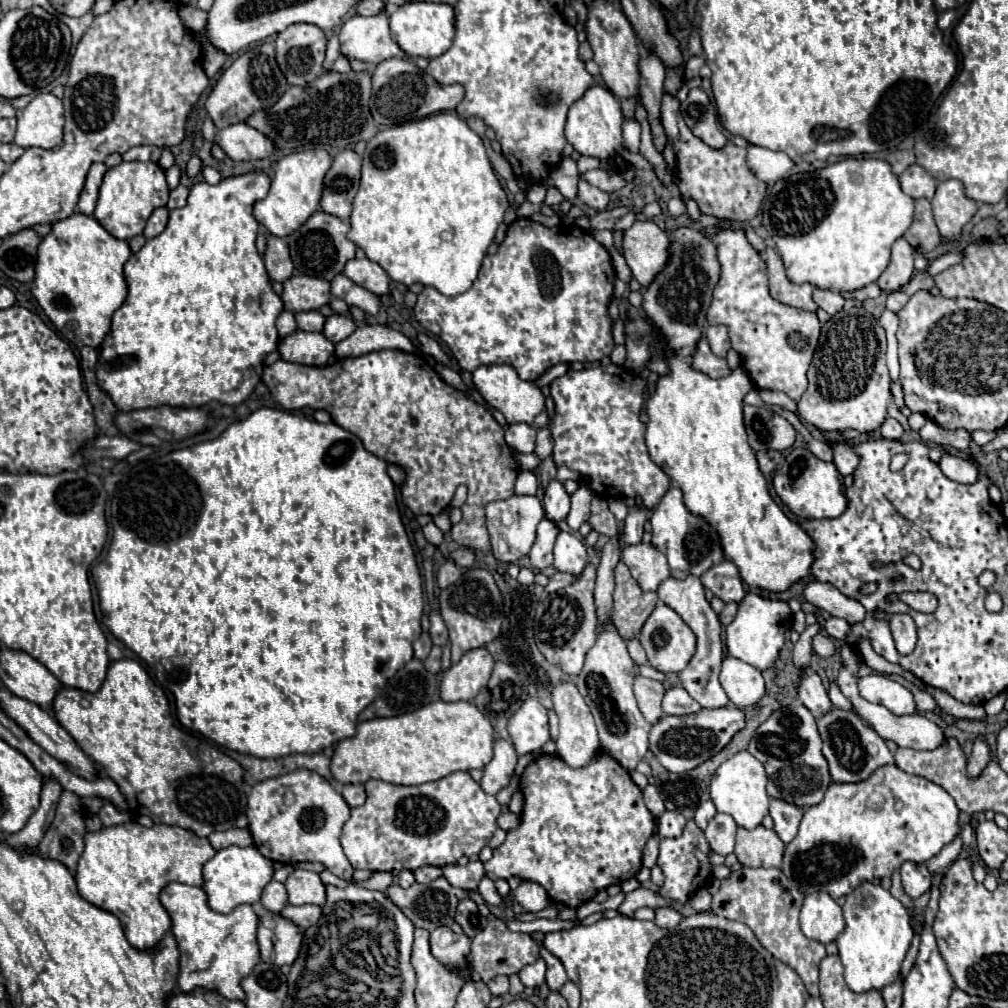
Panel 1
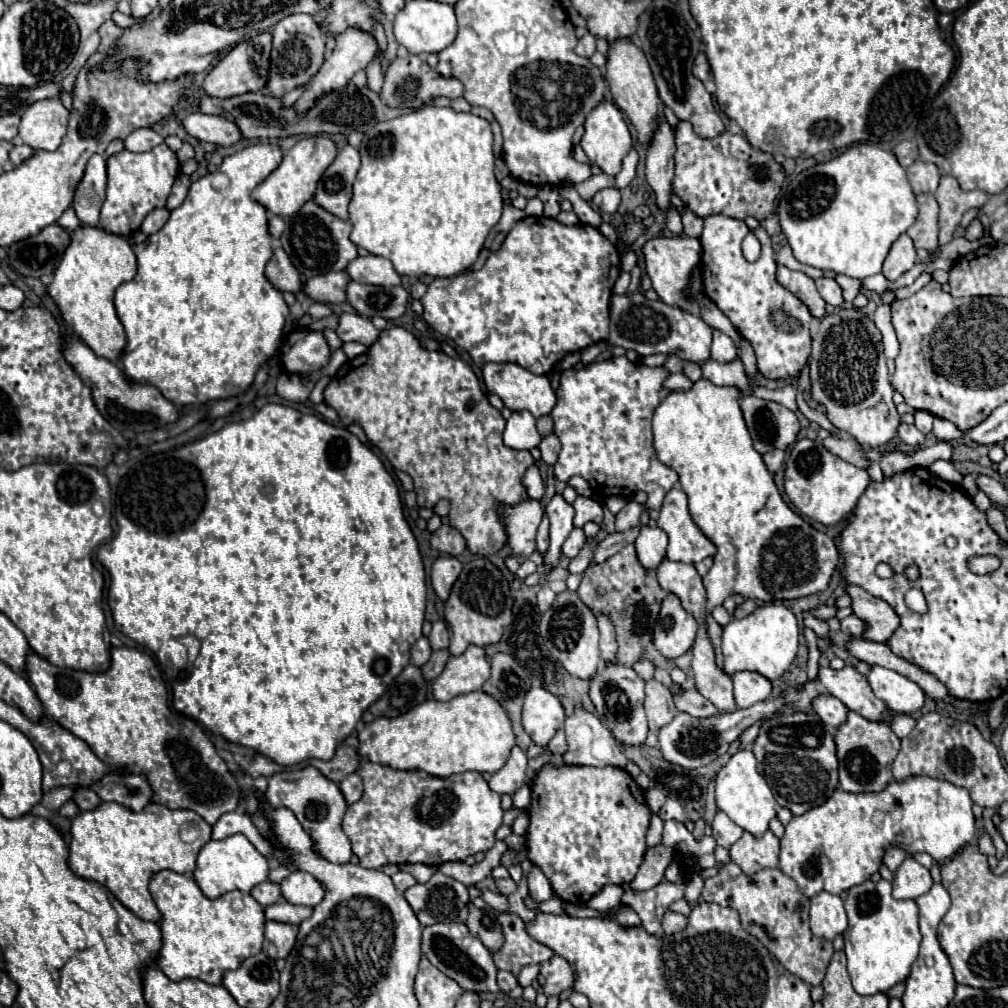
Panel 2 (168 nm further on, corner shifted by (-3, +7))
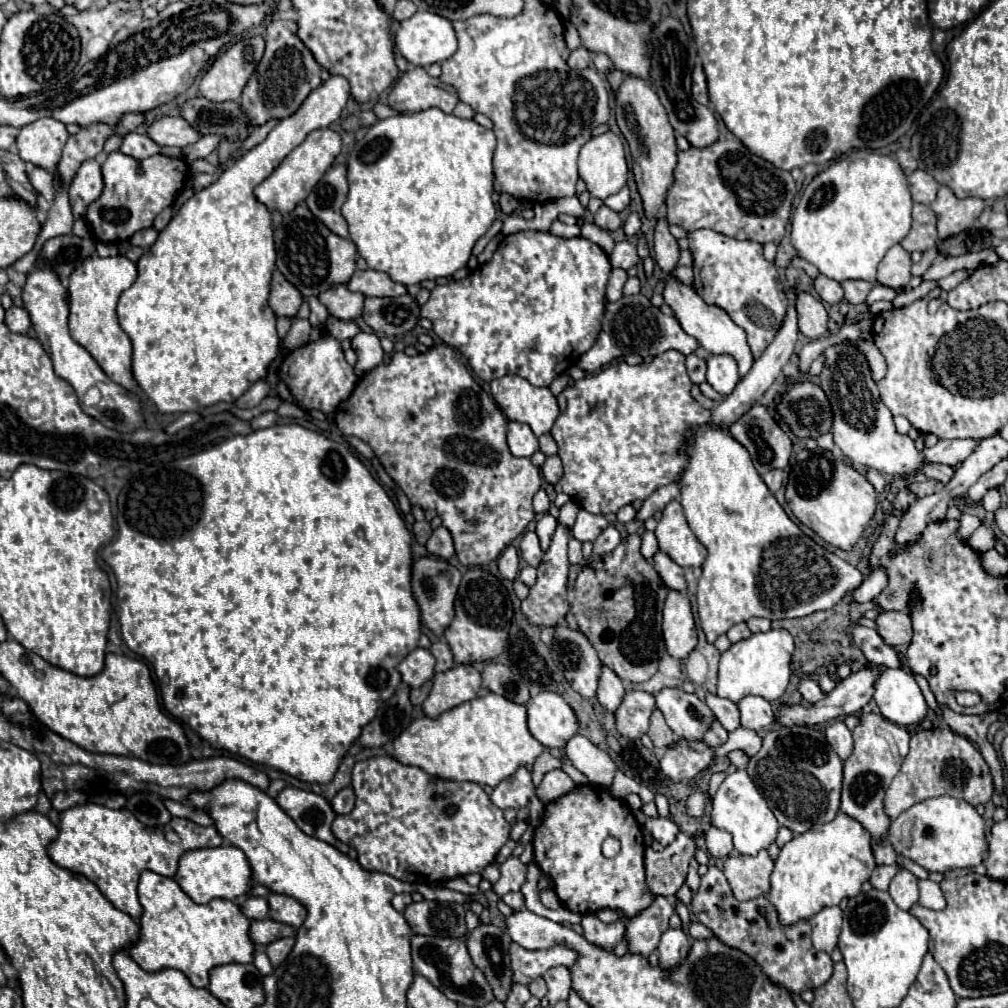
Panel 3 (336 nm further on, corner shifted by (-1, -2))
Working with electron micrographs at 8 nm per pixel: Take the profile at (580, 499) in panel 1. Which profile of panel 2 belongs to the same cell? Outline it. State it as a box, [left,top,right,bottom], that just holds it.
[573,497,603,527]

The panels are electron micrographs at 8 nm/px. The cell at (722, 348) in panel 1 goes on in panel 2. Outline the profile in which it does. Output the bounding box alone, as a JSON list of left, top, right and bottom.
[711,329,737,363]

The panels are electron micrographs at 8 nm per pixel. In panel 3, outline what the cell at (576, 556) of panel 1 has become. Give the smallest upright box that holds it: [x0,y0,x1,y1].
[569,538,583,564]

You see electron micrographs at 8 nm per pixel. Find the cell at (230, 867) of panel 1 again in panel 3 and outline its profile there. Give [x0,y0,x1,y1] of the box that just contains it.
[175,844,253,904]

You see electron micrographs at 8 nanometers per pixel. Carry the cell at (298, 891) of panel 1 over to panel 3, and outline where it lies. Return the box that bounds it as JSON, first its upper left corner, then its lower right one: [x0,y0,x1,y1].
[269,894,307,928]

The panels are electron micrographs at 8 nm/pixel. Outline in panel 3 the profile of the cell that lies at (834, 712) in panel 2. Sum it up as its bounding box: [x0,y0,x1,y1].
[825,720,853,760]

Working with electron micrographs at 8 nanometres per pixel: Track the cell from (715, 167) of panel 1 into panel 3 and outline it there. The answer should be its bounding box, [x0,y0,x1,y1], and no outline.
[665,138,797,244]

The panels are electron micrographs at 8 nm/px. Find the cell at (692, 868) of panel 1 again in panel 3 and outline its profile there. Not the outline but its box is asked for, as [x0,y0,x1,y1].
[625,896,673,956]

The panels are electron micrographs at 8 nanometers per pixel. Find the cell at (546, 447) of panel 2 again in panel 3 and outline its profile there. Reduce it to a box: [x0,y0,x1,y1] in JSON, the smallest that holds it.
[541,456,563,484]

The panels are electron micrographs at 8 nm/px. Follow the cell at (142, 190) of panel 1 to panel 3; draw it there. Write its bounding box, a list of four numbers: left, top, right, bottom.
[85,152,189,244]

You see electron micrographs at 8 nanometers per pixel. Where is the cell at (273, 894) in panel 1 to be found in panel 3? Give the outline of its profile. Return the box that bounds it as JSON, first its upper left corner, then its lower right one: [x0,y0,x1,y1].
[241,896,269,920]

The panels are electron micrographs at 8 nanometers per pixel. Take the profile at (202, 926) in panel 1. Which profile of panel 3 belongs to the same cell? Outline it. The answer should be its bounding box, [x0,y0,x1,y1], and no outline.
[129,870,255,988]

